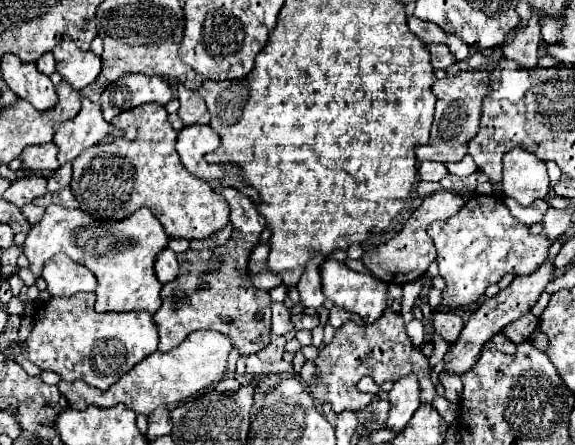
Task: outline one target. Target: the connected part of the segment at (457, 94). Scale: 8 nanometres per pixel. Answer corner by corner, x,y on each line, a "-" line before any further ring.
480,69
480,71
460,71
456,75
448,75
440,81
434,81
432,91
438,97
438,101
436,101
436,115
434,115
434,123
430,131
430,141
428,145
418,145
414,149
416,159
418,161
442,161
442,163
460,161
466,155
466,143
472,139
472,135
476,135
478,125
480,125
480,105
482,105
482,99
490,91
490,71

